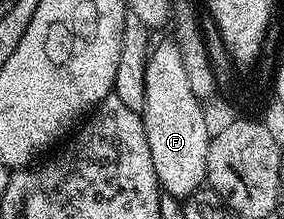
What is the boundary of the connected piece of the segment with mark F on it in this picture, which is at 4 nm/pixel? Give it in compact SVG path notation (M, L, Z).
M167 39L147 54L145 66L145 103L141 110L145 139L149 143L149 155L153 155L153 171L159 180L160 190L180 199L186 199L202 190L207 179L207 160L212 130L207 130L207 117L203 114L204 102L193 95L189 78L185 75L185 63L181 63L181 51L174 40Z

